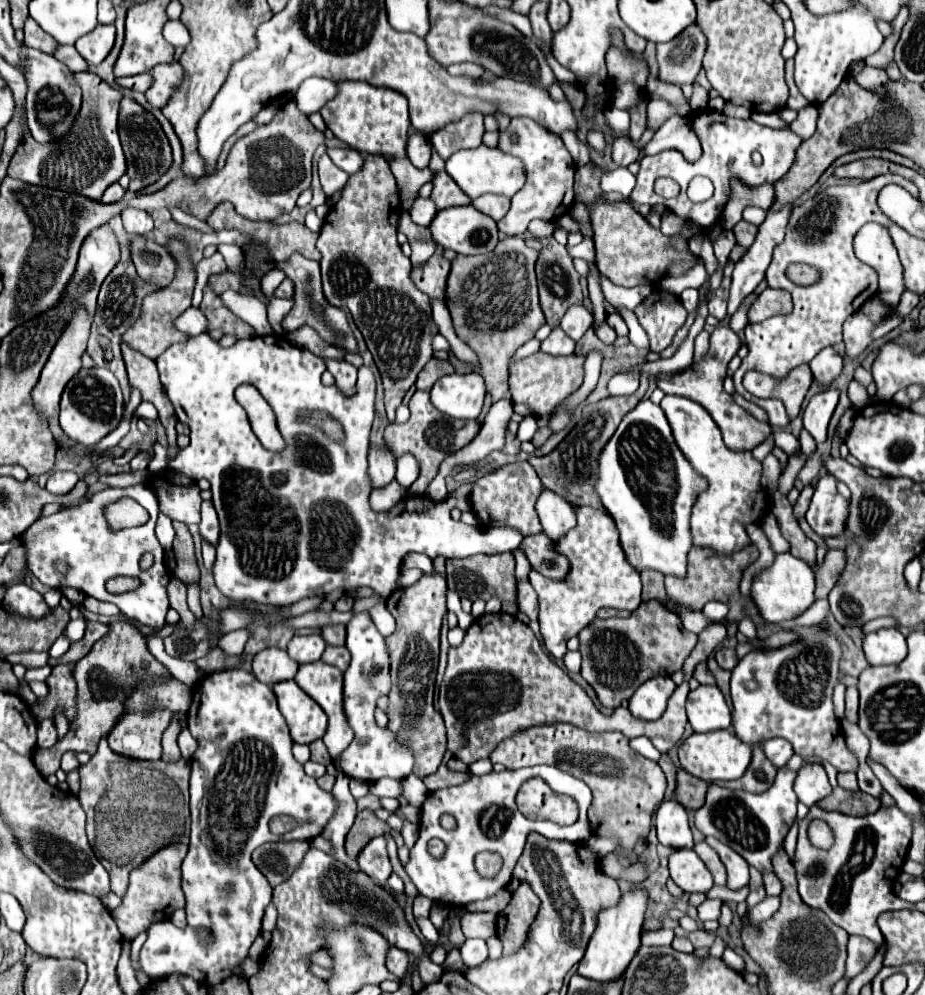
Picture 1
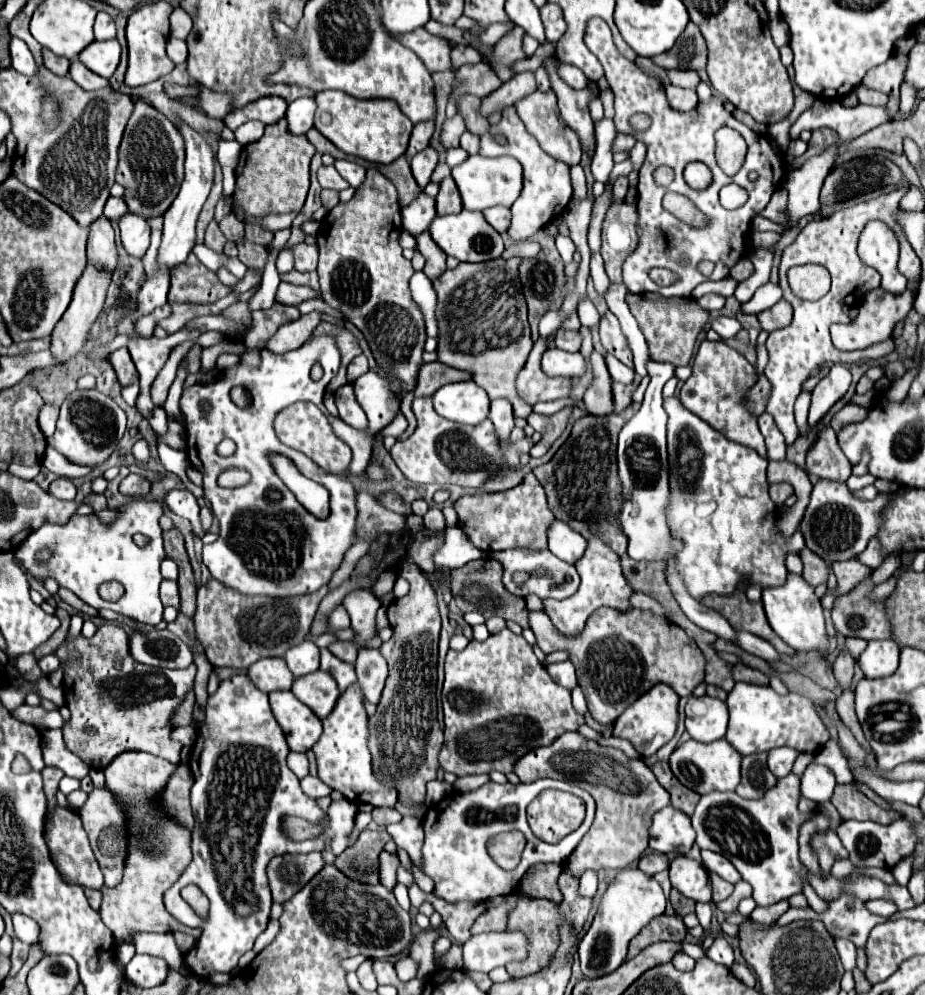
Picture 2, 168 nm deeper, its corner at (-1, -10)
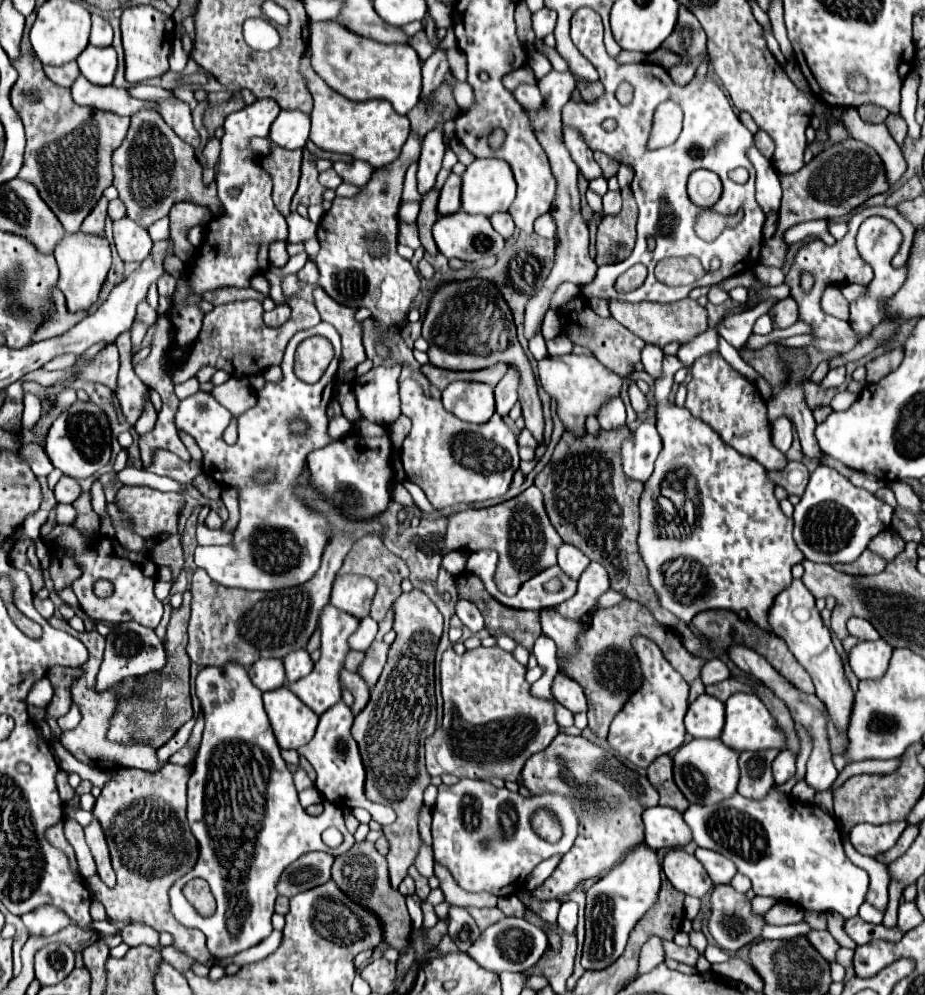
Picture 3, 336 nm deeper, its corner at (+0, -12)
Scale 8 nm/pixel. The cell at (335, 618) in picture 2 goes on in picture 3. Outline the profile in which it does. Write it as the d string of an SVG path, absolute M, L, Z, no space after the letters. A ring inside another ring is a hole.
M327 604L325 610L321 612L321 620L319 620L319 626L321 626L321 645L320 652L321 658L319 662L315 664L313 672L297 682L291 682L289 684L289 690L305 704L309 706L315 714L323 714L325 710L329 710L333 704L337 704L341 700L341 684L339 684L339 670L343 668L343 660L345 660L345 654L349 652L349 646L347 646L347 638L355 632L355 628L359 626L357 620L353 620L347 612Z

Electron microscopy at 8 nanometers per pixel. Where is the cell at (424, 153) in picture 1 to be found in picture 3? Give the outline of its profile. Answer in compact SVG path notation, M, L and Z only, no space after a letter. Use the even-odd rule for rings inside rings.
M439 124L435 130L427 132L423 138L423 150L419 158L419 170L417 170L417 182L419 182L419 192L427 194L433 184L435 176L441 170L441 160L445 154L445 144L443 144L443 124Z

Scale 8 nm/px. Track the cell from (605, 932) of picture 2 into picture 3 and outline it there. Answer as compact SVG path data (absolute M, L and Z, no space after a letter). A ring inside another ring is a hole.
M641 844L631 854L627 854L621 864L611 868L599 882L587 888L587 936L581 958L581 966L585 970L605 970L623 954L629 932L657 904L661 888L659 874L661 866L657 862L657 854Z

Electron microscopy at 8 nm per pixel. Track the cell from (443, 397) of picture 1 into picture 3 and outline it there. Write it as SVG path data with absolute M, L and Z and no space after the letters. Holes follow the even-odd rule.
M451 382L441 394L447 412L471 424L483 424L495 414L493 388L481 382Z

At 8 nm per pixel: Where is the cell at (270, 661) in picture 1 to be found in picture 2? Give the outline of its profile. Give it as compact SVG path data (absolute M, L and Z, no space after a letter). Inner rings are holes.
M262 658L248 668L248 676L256 688L270 694L274 690L290 690L294 676L282 658Z

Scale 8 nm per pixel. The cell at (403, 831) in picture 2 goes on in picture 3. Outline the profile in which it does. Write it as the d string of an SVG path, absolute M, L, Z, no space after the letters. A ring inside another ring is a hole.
M425 842L421 844L419 854L417 854L417 858L415 858L415 868L417 868L419 874L425 876L425 878L431 878L431 876L433 876L433 850L431 850L431 846L427 846Z

